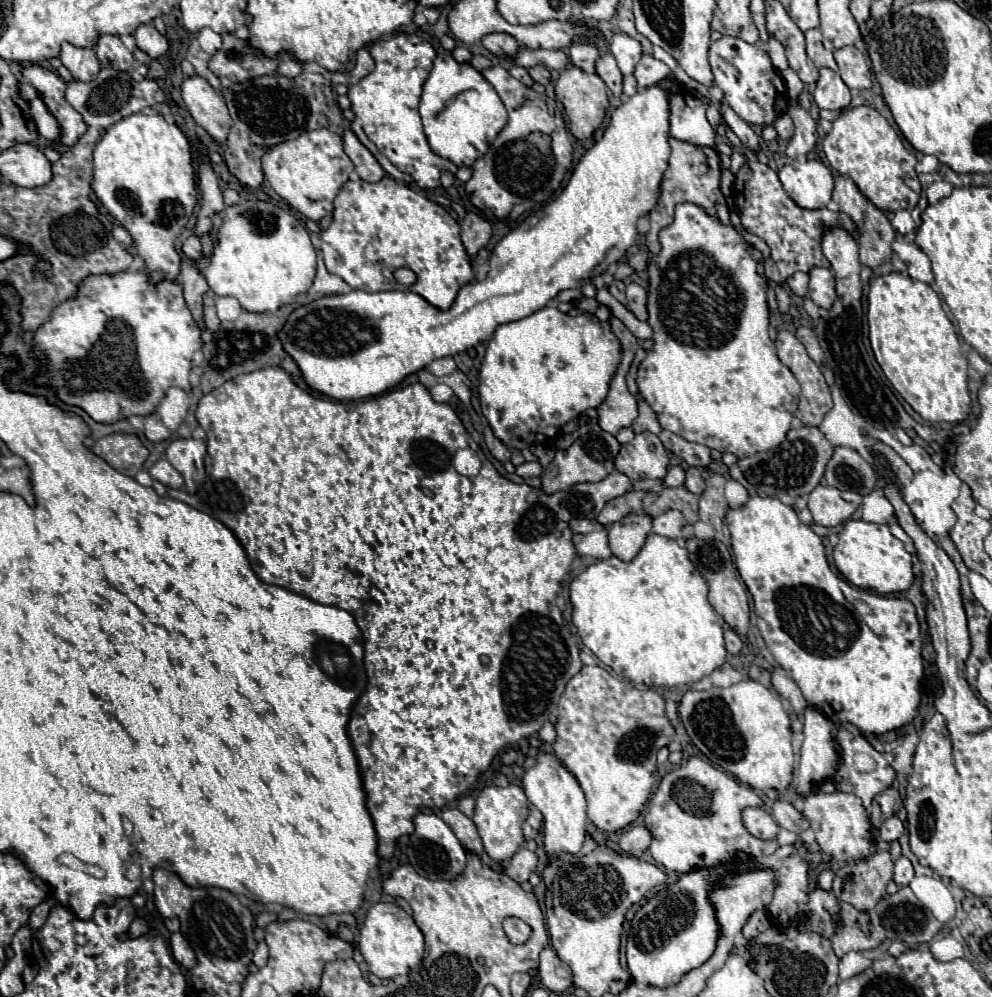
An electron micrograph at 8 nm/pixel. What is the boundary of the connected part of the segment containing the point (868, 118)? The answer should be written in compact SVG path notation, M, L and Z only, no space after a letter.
M871 107L845 109L833 121L831 133L823 141L823 151L833 169L853 179L859 191L881 211L913 209L919 201L921 185L915 173L917 159L903 147L895 129Z

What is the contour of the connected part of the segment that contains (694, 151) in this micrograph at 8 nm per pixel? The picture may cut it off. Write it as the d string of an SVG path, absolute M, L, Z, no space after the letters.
M669 139L669 147L671 147L671 157L669 157L669 167L663 173L661 179L661 187L659 187L659 197L657 197L657 205L649 211L649 233L647 233L647 249L651 251L651 255L657 255L661 251L661 245L657 241L657 233L669 225L669 221L673 221L673 209L677 203L681 201L689 201L695 205L701 205L703 209L707 209L707 213L715 215L715 203L717 201L725 201L719 189L719 177L721 177L721 167L719 167L719 155L709 147L699 147L699 145L689 145L685 141L677 141L677 139Z

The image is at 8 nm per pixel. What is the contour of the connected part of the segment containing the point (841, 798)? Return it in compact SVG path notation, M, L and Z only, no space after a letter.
M815 791L803 799L803 817L811 823L815 831L817 843L823 853L831 855L837 861L857 861L867 859L871 855L871 845L875 841L877 831L873 829L869 815L861 803L861 799L853 793L823 793Z

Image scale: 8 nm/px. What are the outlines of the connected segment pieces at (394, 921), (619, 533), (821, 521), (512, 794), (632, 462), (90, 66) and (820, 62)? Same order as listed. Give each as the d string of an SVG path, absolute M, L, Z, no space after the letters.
M377 903L367 911L367 917L359 935L359 951L369 971L381 981L385 981L397 975L407 975L411 969L415 969L423 959L425 943L411 915L407 915L395 903Z
M645 513L627 515L621 521L609 525L607 535L611 555L615 555L621 561L631 561L643 547L649 533L651 533L651 519Z
M817 485L809 493L807 507L817 525L835 527L855 513L855 509L861 505L861 499L861 495L851 491L839 491L829 485Z
M509 783L507 787L495 787L489 785L485 789L481 789L479 797L477 797L477 805L475 805L475 815L473 815L473 823L479 831L479 837L483 841L483 849L485 853L501 863L501 861L509 861L515 851L519 849L519 845L523 843L523 831L521 831L521 823L525 823L527 815L529 815L529 799L523 791L523 787Z
M639 433L631 443L621 445L615 467L629 479L663 479L669 455L653 433Z
M71 43L61 45L61 63L71 71L77 81L91 81L101 69L93 49L73 47Z
M809 29L809 31L805 31L805 39L807 39L807 55L809 55L809 59L817 67L831 67L833 71L837 71L837 65L835 65L831 53L821 43L821 31L819 29Z

